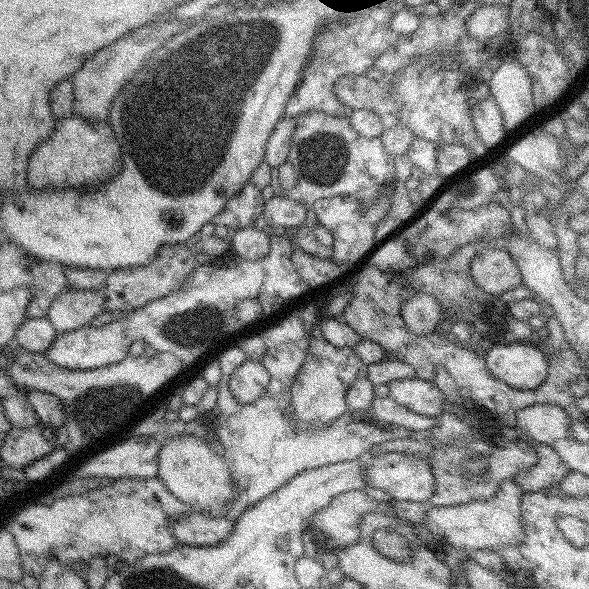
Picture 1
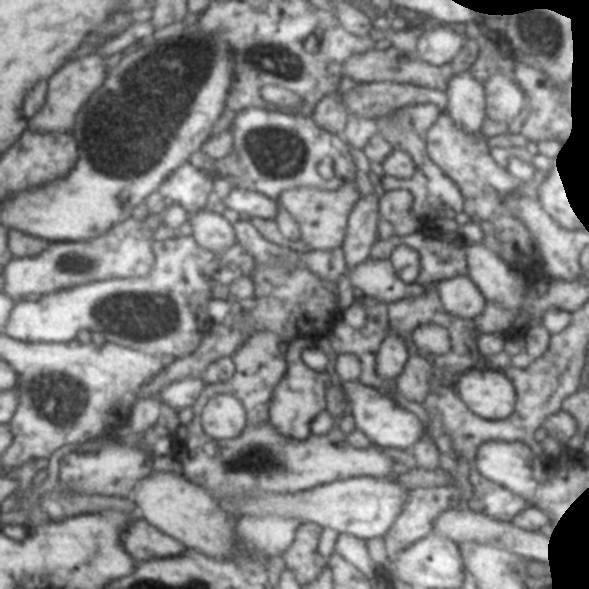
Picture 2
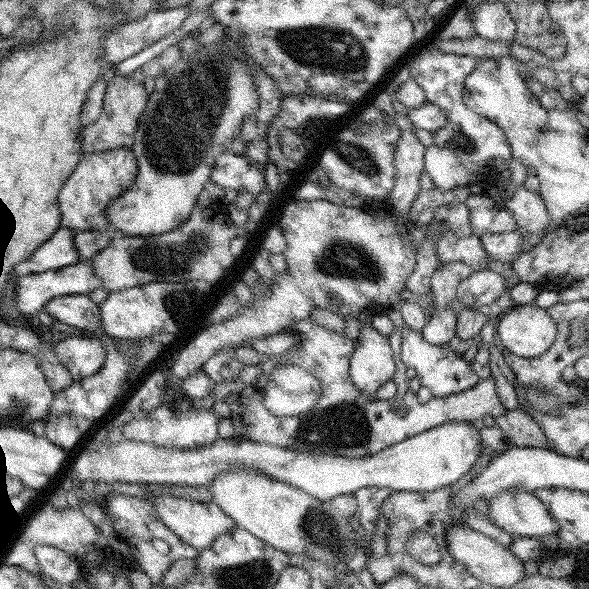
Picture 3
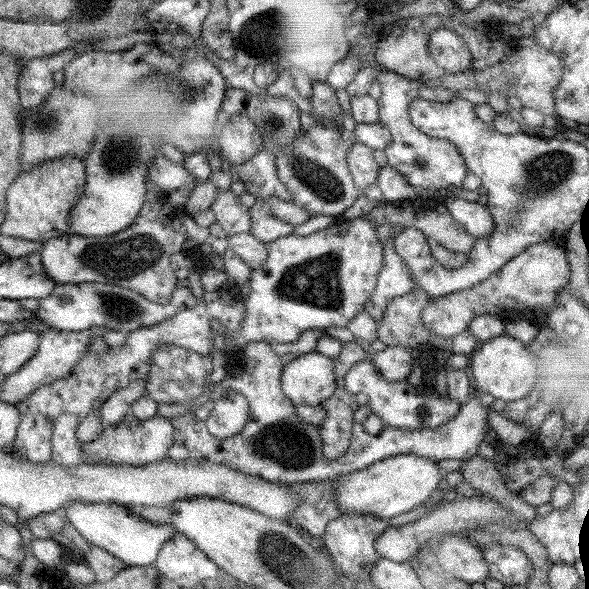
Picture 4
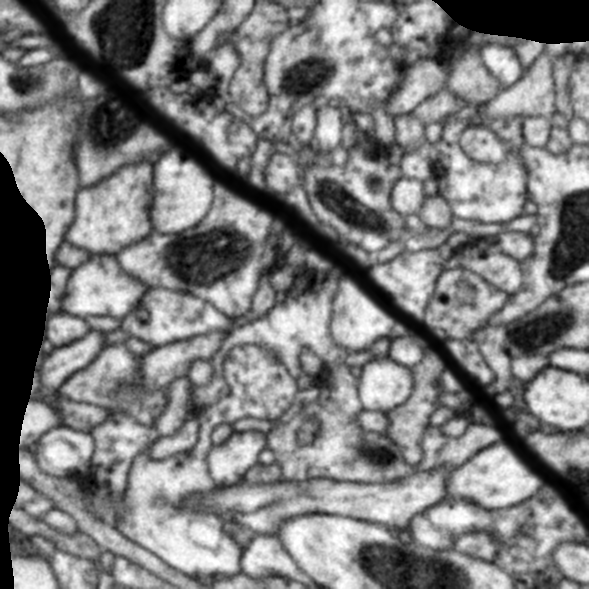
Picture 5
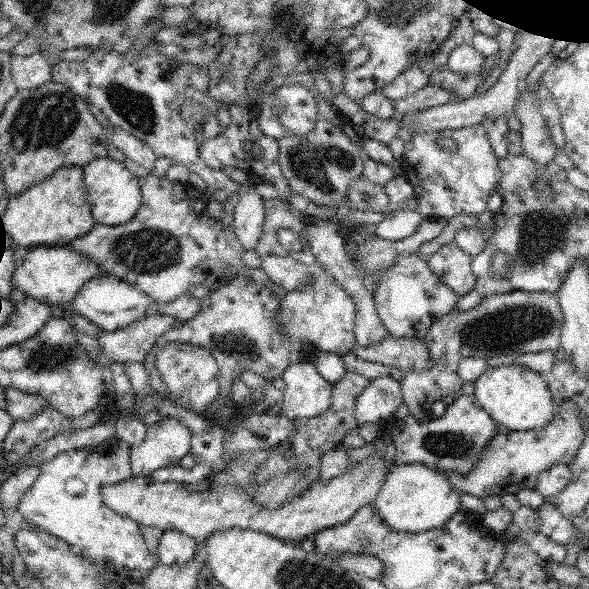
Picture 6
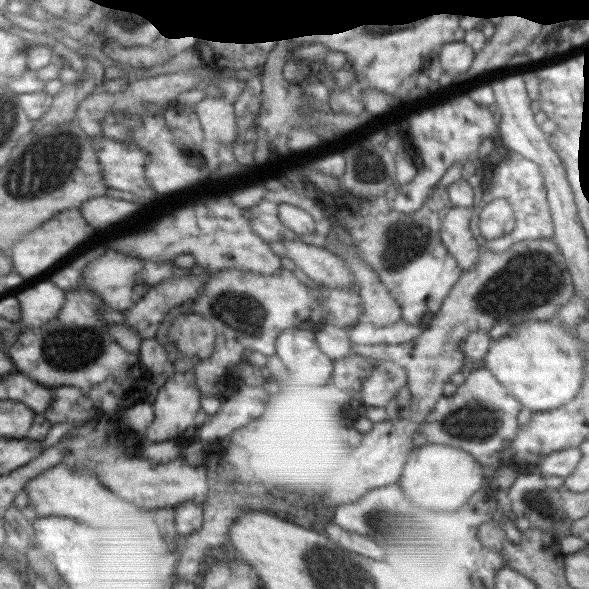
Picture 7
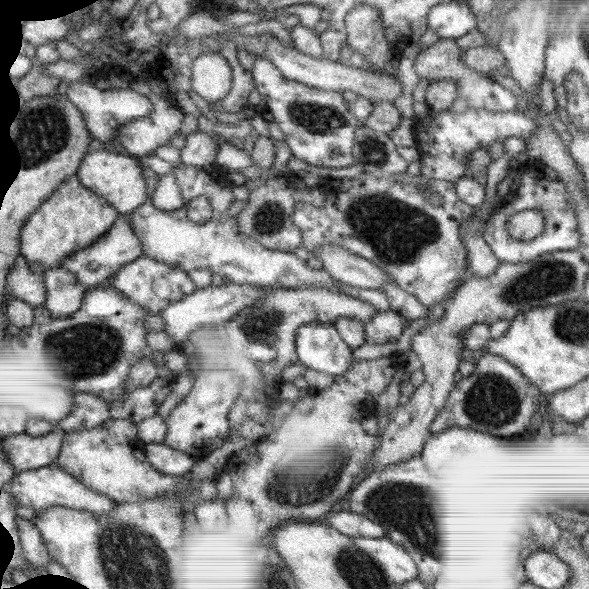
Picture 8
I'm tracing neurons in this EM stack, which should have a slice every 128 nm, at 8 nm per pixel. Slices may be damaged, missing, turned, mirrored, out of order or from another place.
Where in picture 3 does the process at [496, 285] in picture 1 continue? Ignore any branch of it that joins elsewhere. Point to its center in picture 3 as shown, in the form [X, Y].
[504, 247]

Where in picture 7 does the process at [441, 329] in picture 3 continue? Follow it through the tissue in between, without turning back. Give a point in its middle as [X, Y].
[389, 377]

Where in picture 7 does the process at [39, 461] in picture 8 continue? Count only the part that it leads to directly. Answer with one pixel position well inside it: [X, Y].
[6, 456]

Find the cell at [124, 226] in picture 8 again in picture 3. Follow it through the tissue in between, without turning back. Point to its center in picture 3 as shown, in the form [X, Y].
[33, 290]

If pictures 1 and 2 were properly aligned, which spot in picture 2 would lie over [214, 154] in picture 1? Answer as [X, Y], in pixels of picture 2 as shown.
[160, 145]

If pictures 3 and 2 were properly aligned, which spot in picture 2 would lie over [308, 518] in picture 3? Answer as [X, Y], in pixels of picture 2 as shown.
[244, 543]

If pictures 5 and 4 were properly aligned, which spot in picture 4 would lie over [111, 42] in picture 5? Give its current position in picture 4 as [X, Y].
[76, 0]

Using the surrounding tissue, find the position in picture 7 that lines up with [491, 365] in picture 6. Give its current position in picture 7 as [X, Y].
[506, 335]

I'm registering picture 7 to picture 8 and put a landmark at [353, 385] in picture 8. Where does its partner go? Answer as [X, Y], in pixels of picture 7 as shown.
[328, 389]

